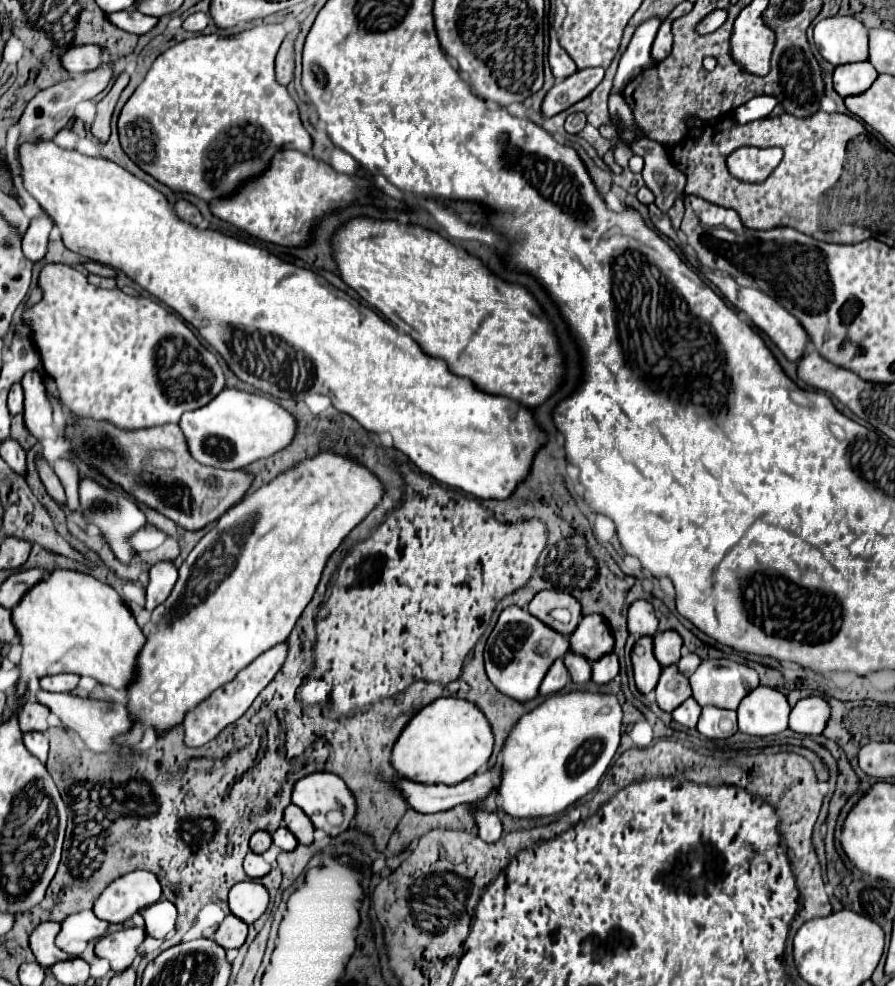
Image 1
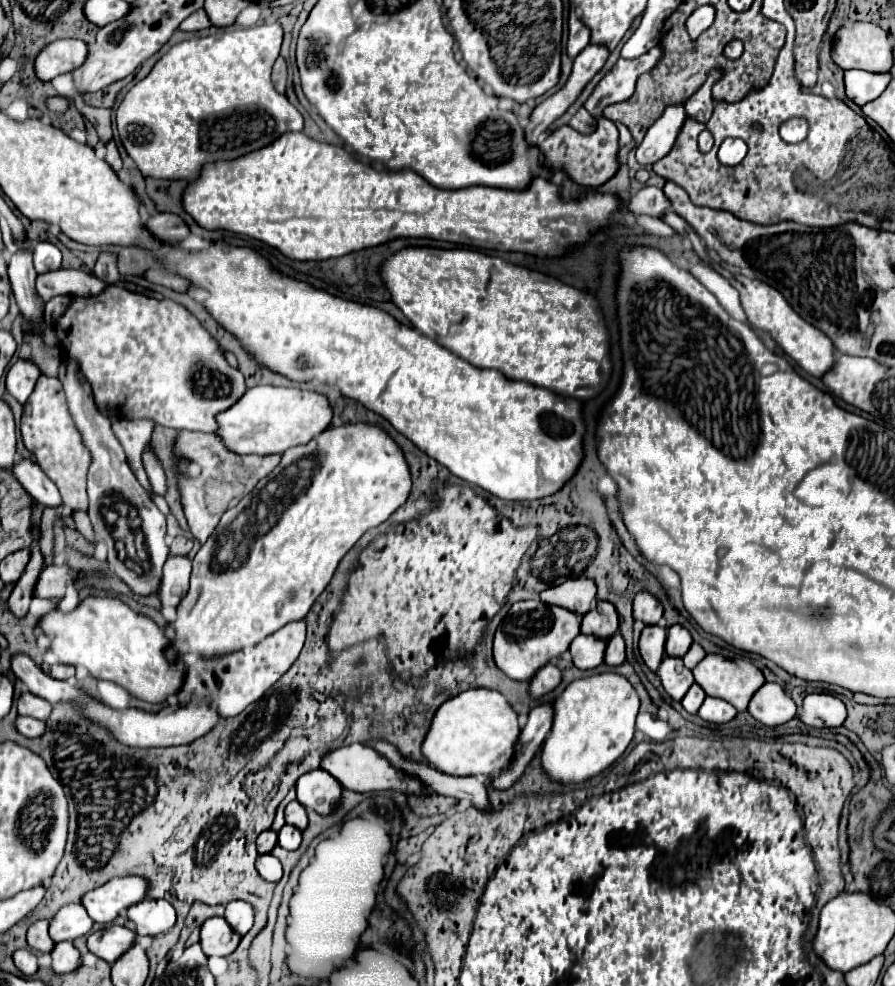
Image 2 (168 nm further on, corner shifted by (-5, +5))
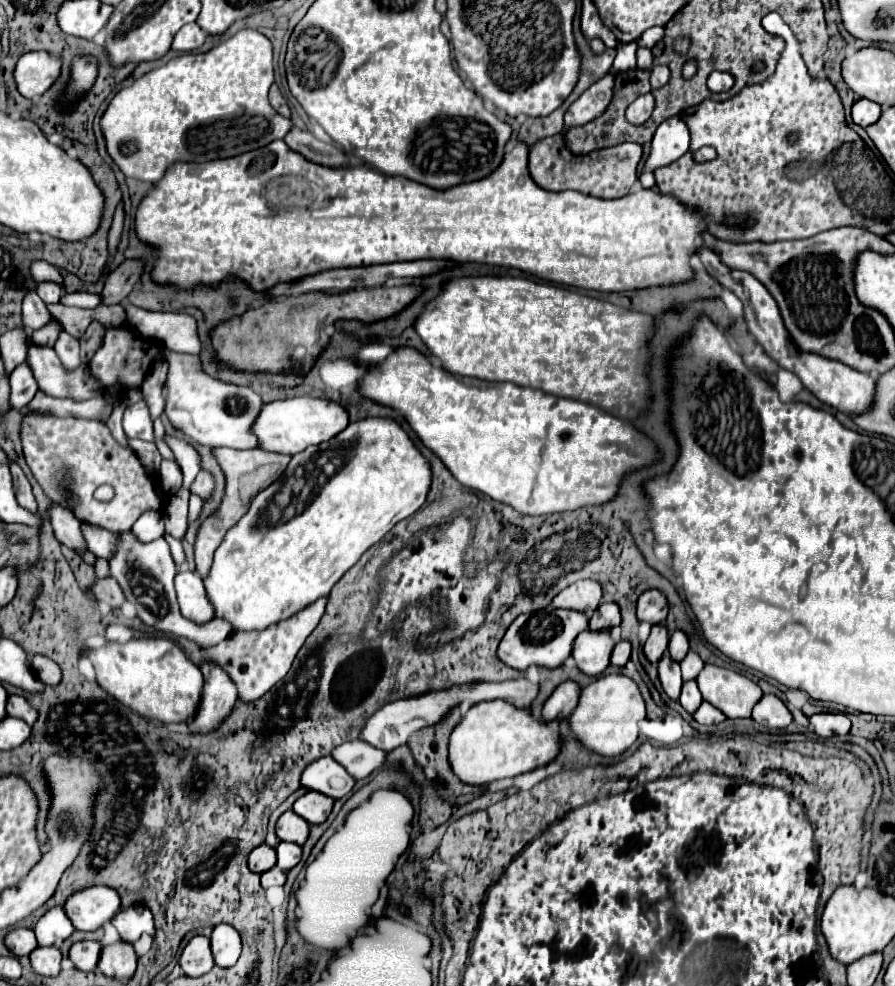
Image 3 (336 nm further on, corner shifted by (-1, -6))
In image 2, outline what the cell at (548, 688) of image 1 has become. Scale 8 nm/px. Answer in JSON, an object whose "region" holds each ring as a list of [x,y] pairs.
{"region":[[[548,663],[530,681],[530,693],[532,693],[534,699],[540,699],[542,695],[546,695],[552,689],[556,689],[560,685],[560,681],[562,681],[562,671],[556,665]]]}

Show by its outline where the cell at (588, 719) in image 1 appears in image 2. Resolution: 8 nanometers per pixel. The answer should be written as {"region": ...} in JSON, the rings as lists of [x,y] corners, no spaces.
{"region":[[[600,673],[572,681],[552,703],[552,729],[540,753],[542,773],[560,785],[584,783],[608,769],[630,745],[640,699],[618,673]]]}

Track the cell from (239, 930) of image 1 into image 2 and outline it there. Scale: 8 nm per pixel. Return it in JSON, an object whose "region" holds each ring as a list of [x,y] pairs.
{"region":[[[212,917],[202,925],[200,943],[206,955],[230,955],[242,941],[242,935],[230,927],[224,917]]]}

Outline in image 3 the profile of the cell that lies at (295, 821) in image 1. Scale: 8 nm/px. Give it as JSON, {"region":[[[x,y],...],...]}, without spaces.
{"region":[[[292,810],[284,812],[278,818],[278,822],[276,822],[276,836],[278,836],[278,840],[294,842],[298,846],[302,846],[306,842],[308,830],[310,830],[310,826],[306,822],[302,822],[300,816],[296,812],[292,812]]]}

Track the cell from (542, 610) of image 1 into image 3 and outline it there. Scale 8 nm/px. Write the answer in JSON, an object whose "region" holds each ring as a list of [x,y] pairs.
{"region":[[[578,580],[554,598],[554,606],[568,608],[568,610],[580,610],[592,616],[600,600],[602,600],[602,588],[596,580]]]}

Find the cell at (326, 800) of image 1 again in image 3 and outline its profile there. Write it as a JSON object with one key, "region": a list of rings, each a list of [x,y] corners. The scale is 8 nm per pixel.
{"region":[[[306,792],[294,802],[292,810],[308,824],[322,824],[332,812],[332,804],[334,800],[328,796],[322,796],[320,792]]]}

